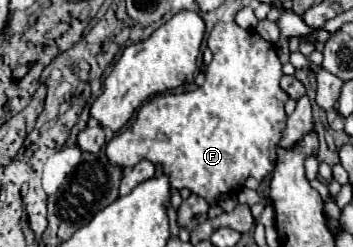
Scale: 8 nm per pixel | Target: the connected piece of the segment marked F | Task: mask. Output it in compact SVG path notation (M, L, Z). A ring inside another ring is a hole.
M219 21L207 39L207 45L213 53L213 61L207 65L205 83L197 91L163 93L149 99L139 109L135 121L105 145L105 157L111 165L121 167L123 171L129 171L143 159L151 161L153 165L161 165L171 187L179 191L189 189L191 193L215 205L221 195L237 195L247 177L263 181L275 171L275 149L287 123L285 101L289 95L279 85L283 71L277 49L259 33L241 29L233 21Z

